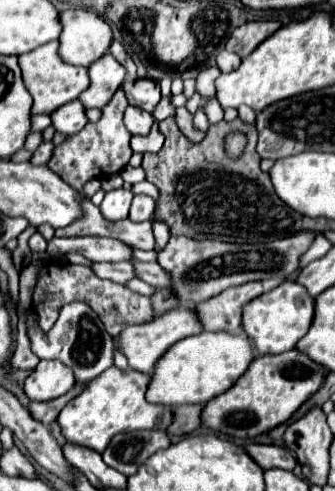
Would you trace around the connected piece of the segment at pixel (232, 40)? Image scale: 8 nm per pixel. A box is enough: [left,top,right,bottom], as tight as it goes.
[225,21,283,57]

